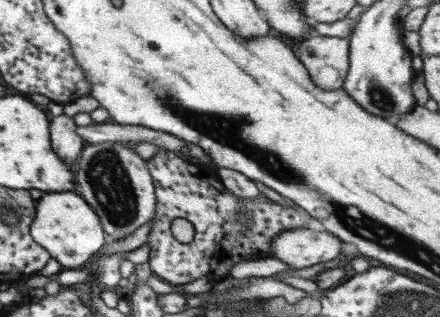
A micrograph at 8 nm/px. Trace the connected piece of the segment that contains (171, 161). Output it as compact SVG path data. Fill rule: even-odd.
M159 150L153 158L145 161L145 168L149 170L156 195L156 216L152 220L153 227L151 227L147 242L151 246L149 247L151 258L148 263L154 274L169 284L182 286L202 276L209 277L209 280L215 283L225 280L226 276L231 275L231 267L237 262L271 256L272 240L274 236L280 235L280 232L316 226L312 217L295 205L287 207L271 201L261 194L255 198L239 198L231 195L231 192L227 191L220 182L217 170L200 163L192 164L183 161L175 152ZM176 218L184 218L193 224L195 235L192 242L181 243L173 237L171 224Z

